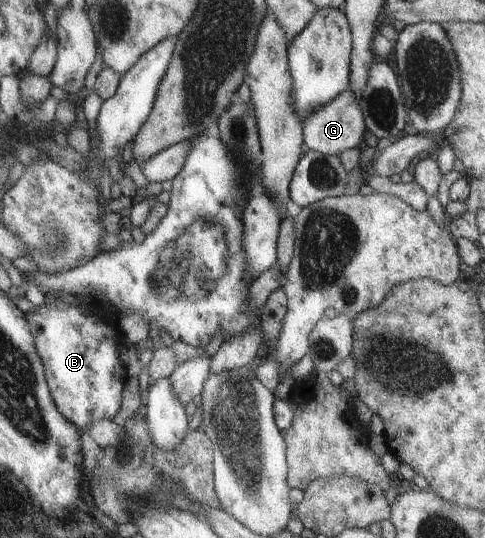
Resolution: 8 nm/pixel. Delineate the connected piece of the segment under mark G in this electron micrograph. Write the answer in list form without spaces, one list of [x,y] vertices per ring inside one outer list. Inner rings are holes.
[[[350,89],[342,91],[325,105],[317,106],[302,120],[302,124],[305,132],[305,145],[310,150],[323,152],[323,155],[339,156],[345,150],[357,148],[367,131],[362,109]]]

